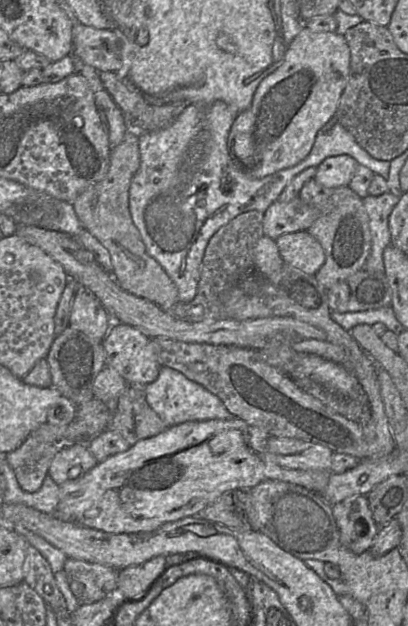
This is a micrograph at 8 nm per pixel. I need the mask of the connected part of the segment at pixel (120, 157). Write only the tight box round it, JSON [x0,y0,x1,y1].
[73,130,179,310]

